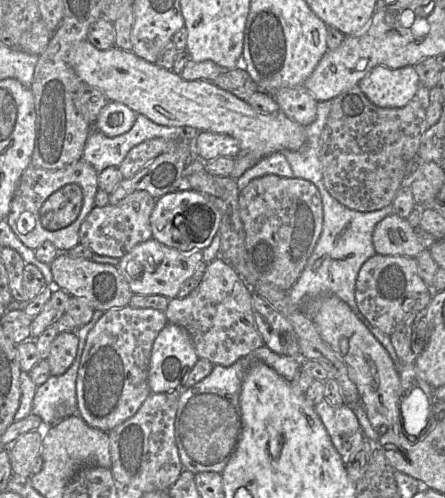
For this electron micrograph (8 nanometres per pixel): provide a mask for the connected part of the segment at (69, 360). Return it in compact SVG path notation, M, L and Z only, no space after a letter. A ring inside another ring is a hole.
M61 332L51 343L50 353L47 361L50 366L51 375L61 375L73 363L79 344L76 332Z

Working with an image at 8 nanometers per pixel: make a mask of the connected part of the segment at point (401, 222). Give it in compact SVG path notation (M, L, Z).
M396 214L388 215L376 225L373 245L377 254L412 258L425 249L418 240L415 229L406 219Z

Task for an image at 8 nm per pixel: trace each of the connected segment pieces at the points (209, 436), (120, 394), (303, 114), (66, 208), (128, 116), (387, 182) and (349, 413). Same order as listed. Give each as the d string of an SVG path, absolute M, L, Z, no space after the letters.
M263 345L231 366L214 365L211 373L204 379L191 387L183 388L175 421L176 444L183 468L194 475L200 472L223 472L241 441L240 394L244 376L253 363L263 362L286 380L292 381L303 360L306 359L303 359L302 356L277 354Z
M126 305L110 309L87 335L76 381L78 415L90 426L109 432L132 417L152 393L148 385L153 343L168 319L164 311Z
M304 85L281 88L271 96L282 113L303 127L316 119L318 101Z
M84 159L58 170L47 170L30 164L19 179L6 220L27 247L35 250L44 242L50 241L59 252L66 252L79 244L81 223L93 209L98 190L98 173Z
M109 101L99 112L92 127L107 137L116 137L128 132L136 117L137 114L123 103Z
M359 85L344 91L331 100L330 112L320 137L320 162L322 165L323 181L326 189L341 204L352 210L360 212L376 211L392 204L400 188L405 182L407 182L407 176L411 174L413 169L416 167L416 159L418 159L418 150L421 139L428 129L429 127L426 122L426 109L422 107L416 98L411 100L406 106L402 108L381 108L374 105L366 97Z
M326 398L315 406L316 412L325 426L332 444L346 465L353 454L361 449L365 435L352 406L336 406Z

